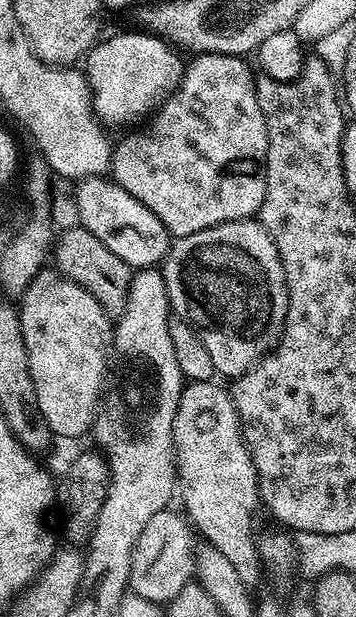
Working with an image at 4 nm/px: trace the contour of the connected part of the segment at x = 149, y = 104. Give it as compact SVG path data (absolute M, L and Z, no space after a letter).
M145 30L137 31L122 32L107 40L105 37L90 49L84 60L86 81L90 83L90 97L94 99L94 113L103 125L111 129L125 129L145 121L161 108L182 80L184 60L178 57L181 55L174 45L161 36Z

